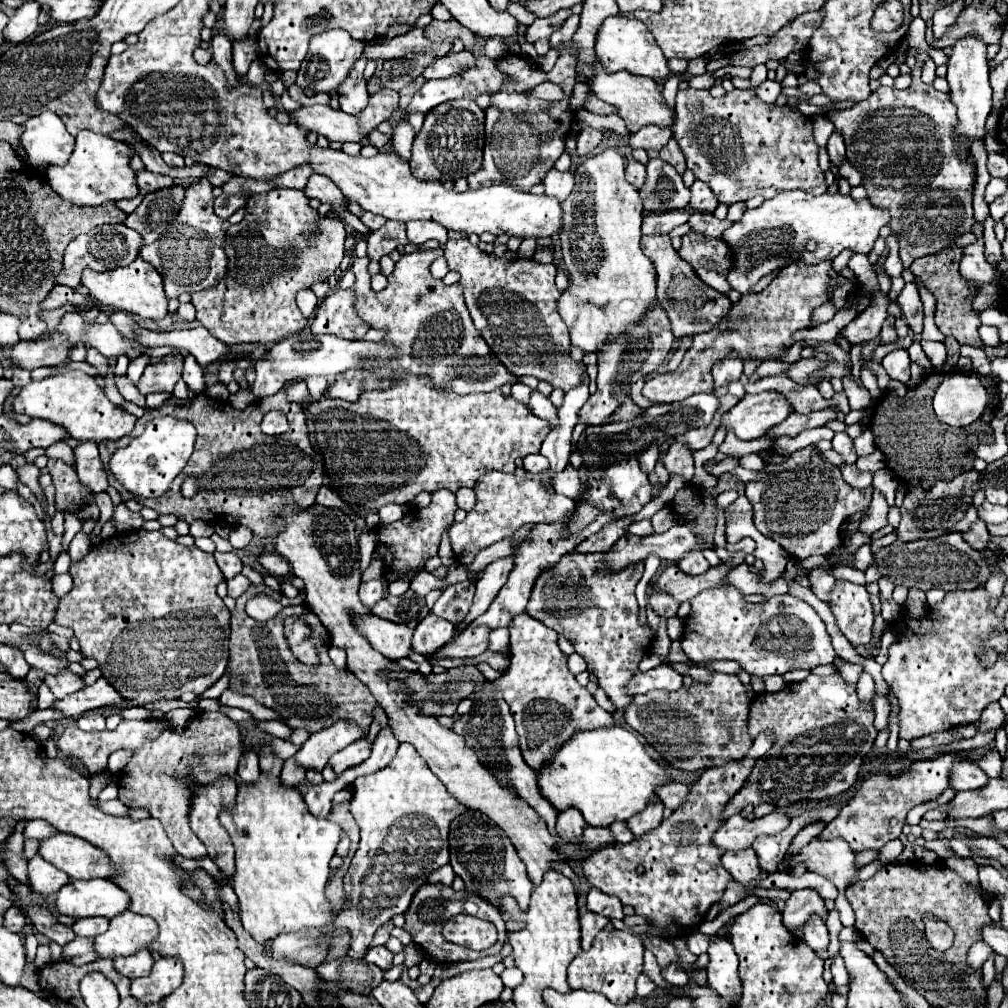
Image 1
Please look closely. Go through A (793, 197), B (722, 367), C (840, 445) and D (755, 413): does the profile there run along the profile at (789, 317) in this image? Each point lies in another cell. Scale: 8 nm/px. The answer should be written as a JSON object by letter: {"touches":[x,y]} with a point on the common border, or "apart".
{"A":{"touches":[810,264]},"B":{"touches":[717,362]},"C":"apart","D":"apart"}

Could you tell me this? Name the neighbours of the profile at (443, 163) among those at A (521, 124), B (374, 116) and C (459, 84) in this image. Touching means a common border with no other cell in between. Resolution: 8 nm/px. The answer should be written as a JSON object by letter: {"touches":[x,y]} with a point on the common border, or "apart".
{"A":{"touches":[483,146]},"B":"apart","C":{"touches":[448,101]}}

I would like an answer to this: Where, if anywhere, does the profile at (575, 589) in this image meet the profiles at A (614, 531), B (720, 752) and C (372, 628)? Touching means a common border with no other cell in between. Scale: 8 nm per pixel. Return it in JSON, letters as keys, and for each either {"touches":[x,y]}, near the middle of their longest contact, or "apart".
{"A":{"touches":[587,553]},"B":{"touches":[628,705]},"C":"apart"}

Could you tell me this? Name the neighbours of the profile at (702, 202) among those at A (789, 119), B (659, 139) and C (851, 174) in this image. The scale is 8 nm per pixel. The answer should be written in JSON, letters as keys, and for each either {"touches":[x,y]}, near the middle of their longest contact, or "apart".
{"A":{"touches":[710,188]},"B":"apart","C":"apart"}

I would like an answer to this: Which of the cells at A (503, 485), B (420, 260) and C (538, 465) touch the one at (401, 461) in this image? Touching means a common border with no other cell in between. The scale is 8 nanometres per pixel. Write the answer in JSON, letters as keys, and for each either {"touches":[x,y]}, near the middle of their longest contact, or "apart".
{"A":{"touches":[492,471]},"B":{"touches":[442,387]},"C":{"touches":[531,453]}}

